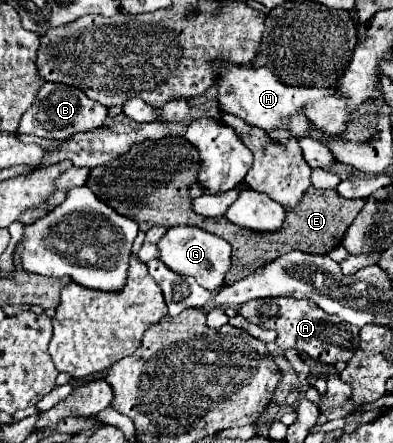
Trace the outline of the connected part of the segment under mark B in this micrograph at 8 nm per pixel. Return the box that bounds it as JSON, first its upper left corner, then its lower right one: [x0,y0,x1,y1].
[18,83,108,139]

